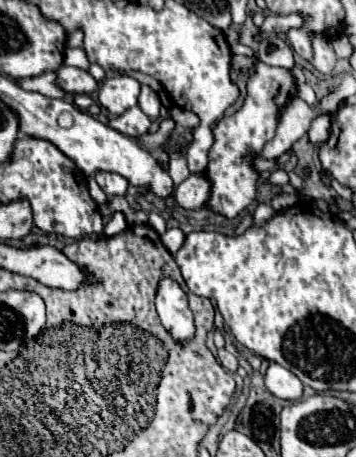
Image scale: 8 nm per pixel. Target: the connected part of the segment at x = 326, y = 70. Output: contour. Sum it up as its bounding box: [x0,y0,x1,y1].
[312,37,336,75]

